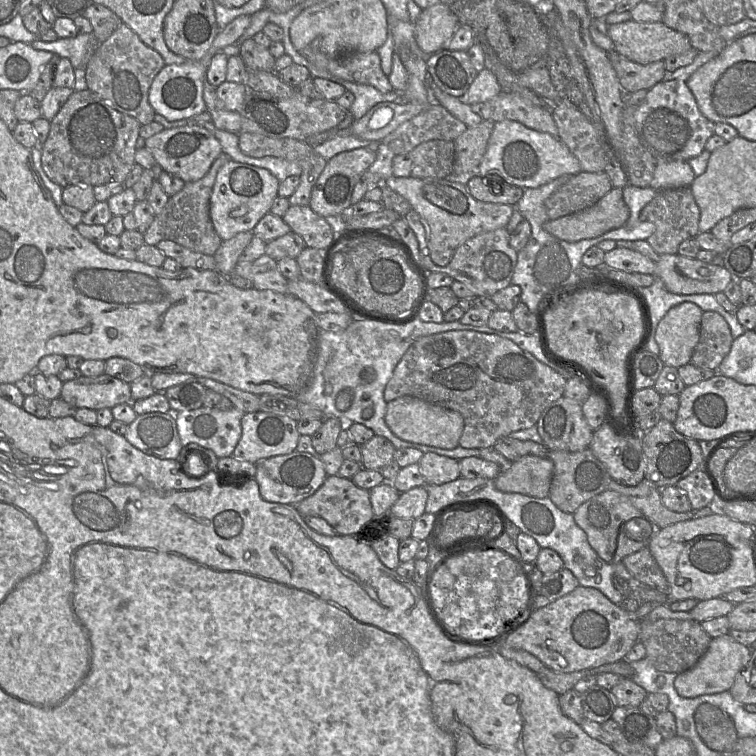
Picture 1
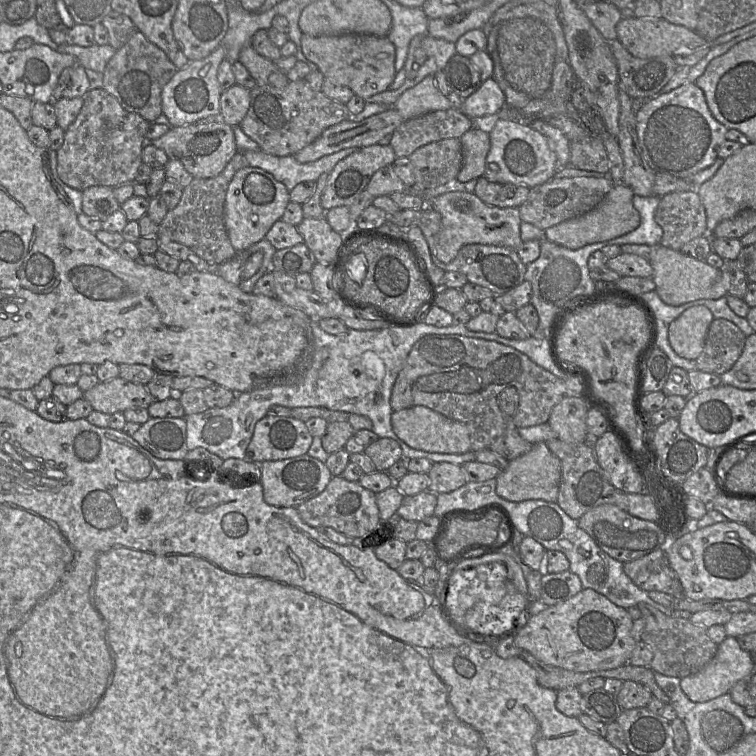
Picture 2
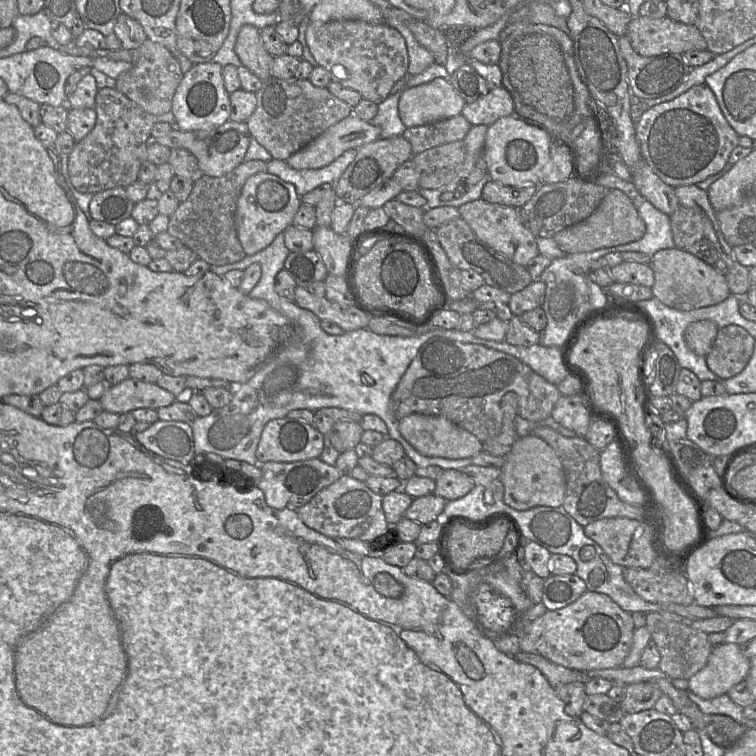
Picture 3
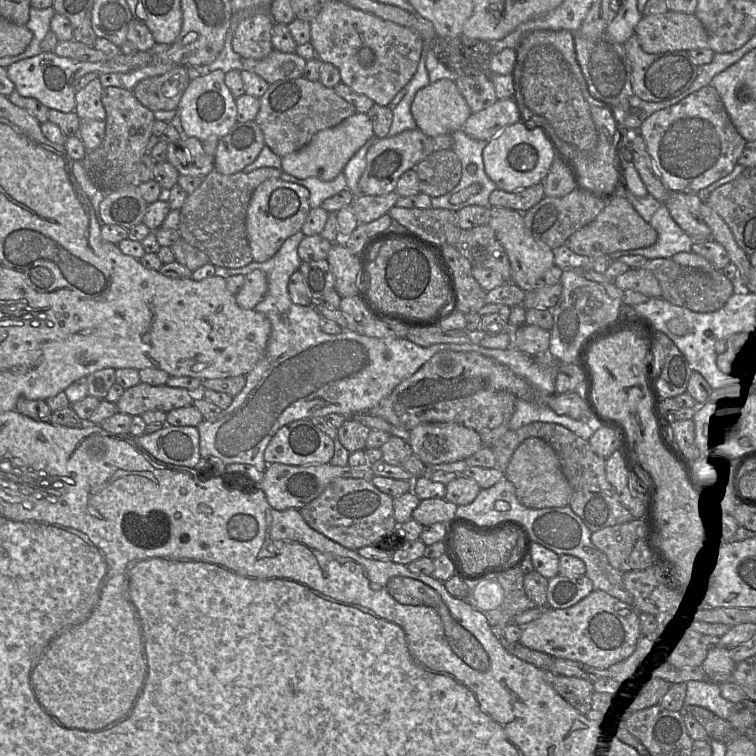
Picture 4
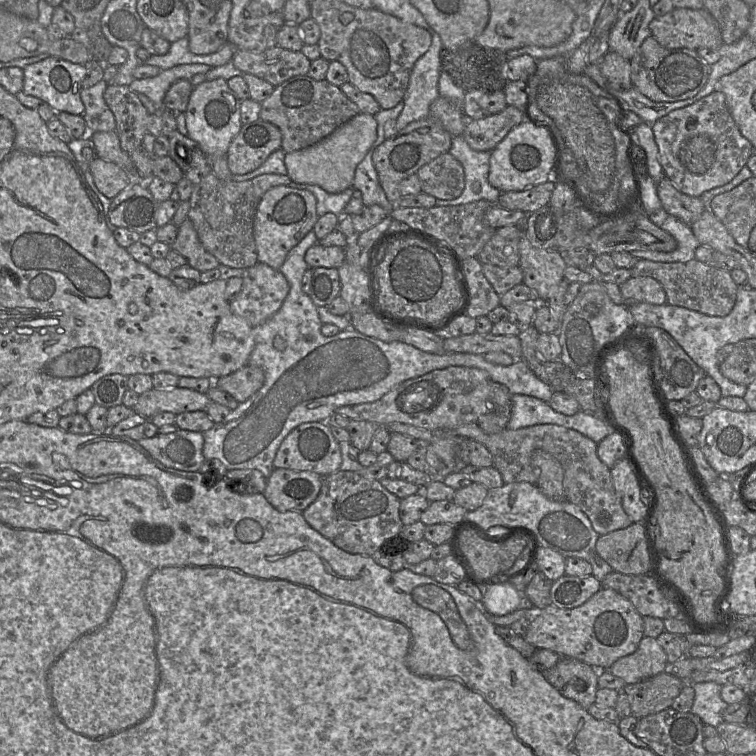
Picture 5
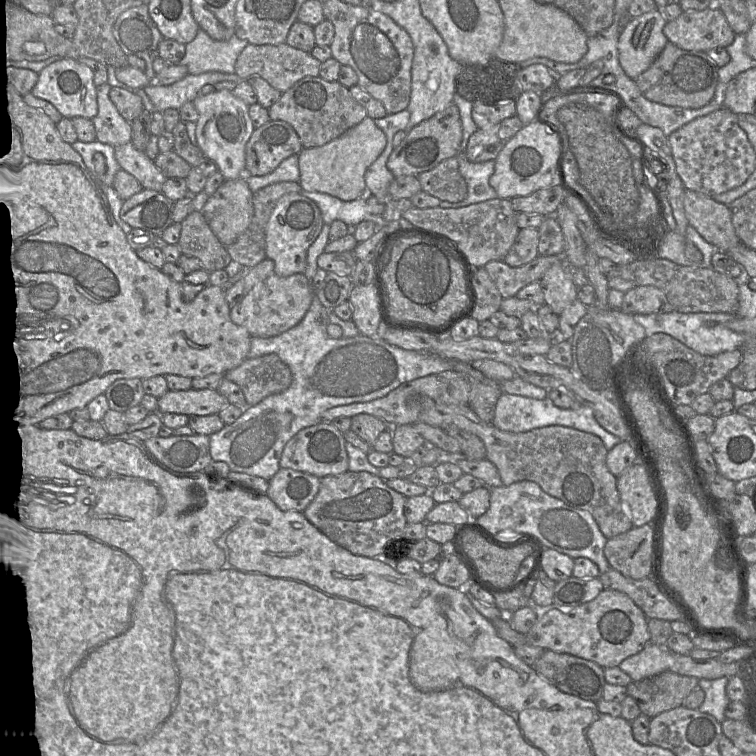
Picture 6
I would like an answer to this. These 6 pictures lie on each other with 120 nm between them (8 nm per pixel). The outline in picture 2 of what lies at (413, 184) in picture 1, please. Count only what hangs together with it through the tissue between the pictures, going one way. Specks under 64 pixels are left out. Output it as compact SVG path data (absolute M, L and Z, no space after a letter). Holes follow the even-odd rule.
M447 192L430 202L430 207L441 215L441 230L437 236L436 256L443 263L452 262L462 247L469 244L494 245L517 250L523 244L520 235L519 208L489 206L474 193Z

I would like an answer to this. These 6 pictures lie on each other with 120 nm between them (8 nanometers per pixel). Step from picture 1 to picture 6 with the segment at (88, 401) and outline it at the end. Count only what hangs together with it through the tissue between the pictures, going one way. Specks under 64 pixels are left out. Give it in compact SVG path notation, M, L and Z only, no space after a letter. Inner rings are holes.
M214 389L168 390L158 398L157 413L211 415L218 414L228 404L228 400Z

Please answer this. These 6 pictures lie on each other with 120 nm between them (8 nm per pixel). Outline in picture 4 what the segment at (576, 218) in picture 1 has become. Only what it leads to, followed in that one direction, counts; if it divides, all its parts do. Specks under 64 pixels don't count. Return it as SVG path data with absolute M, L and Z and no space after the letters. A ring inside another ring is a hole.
M617 196L606 202L604 209L591 223L574 232L565 245L576 254L598 257L621 250L650 247L657 238L657 231L638 214L632 204L624 196Z

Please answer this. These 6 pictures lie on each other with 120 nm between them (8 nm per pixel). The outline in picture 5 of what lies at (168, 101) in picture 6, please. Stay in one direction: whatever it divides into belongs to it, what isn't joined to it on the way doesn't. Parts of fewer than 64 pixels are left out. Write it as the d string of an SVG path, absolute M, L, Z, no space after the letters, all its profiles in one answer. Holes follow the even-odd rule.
M184 64L170 69L162 70L157 76L144 79L134 79L129 84L129 89L136 94L140 93L148 97L156 106L156 114L162 115L166 110L163 100L170 86L180 80L191 78L196 74L206 74L211 67L206 64Z

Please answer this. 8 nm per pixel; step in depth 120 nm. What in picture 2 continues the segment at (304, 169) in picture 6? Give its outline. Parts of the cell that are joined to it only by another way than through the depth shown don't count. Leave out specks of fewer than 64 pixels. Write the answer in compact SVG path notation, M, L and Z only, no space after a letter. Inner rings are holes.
M394 106L361 121L343 121L326 129L294 157L299 163L309 163L346 148L378 144L405 121Z

